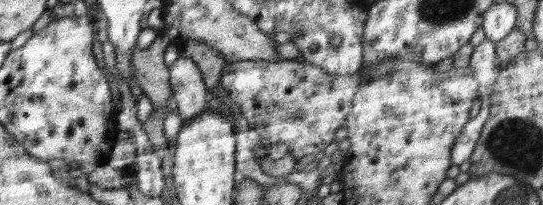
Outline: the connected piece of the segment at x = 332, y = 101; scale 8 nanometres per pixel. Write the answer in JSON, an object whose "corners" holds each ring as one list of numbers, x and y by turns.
{"corners":[[247,60,227,64,222,69,222,85,229,93,232,102,237,105,241,116,254,127,253,134,260,135,265,145,283,142,288,150,307,150,309,154,318,154,334,140,335,132,341,130,346,116,351,111,354,95,360,87,361,74,345,74,332,76,321,66,310,64,305,60,296,62,283,60,269,62,267,60]]}

